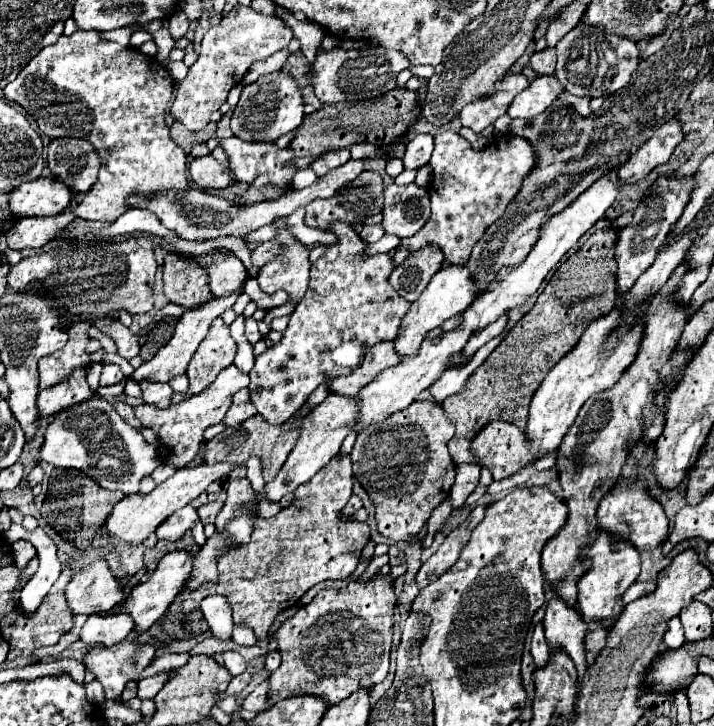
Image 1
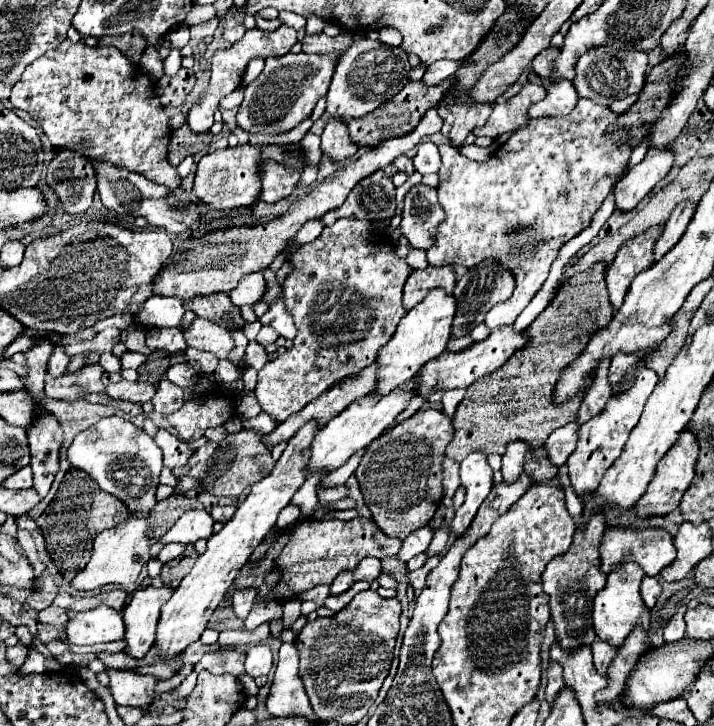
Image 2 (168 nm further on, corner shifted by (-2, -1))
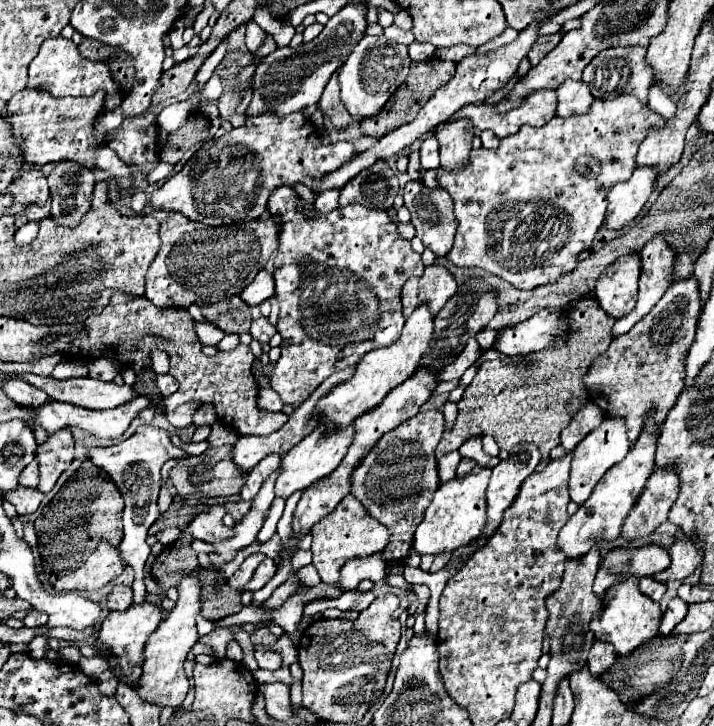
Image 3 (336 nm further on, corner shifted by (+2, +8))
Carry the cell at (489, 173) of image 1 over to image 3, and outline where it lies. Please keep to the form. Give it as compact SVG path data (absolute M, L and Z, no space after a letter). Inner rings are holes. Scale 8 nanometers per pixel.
M627 94L627 96L617 96L613 100L595 100L589 114L571 116L571 118L559 118L559 116L555 116L551 122L547 122L541 128L523 126L517 134L503 138L501 140L501 146L497 150L485 150L485 148L473 150L471 152L471 164L465 166L465 168L461 168L461 170L447 172L443 168L437 168L439 184L441 184L441 188L445 188L451 194L451 198L455 202L455 216L457 216L457 222L459 222L457 236L455 236L455 246L447 254L447 260L451 260L459 268L483 268L487 274L497 276L501 280L507 280L509 284L513 284L515 288L521 288L521 290L535 290L537 286L555 282L557 278L569 274L577 266L577 260L579 260L577 256L583 250L591 248L591 242L593 242L597 230L601 228L601 224L605 220L607 194L609 194L609 190L617 182L629 180L633 170L635 170L635 154L637 154L637 148L645 140L645 136L649 134L649 130L653 130L653 128L659 128L659 130L665 128L665 120L659 114L655 114L647 104L643 104L635 96L629 96Z

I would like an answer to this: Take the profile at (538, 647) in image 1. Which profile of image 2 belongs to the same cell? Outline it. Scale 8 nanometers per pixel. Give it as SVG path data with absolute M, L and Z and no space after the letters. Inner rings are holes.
M549 661L549 667L547 667L547 689L545 689L545 697L547 701L551 703L555 699L555 695L563 689L563 671L561 671L561 665L555 663L555 661Z

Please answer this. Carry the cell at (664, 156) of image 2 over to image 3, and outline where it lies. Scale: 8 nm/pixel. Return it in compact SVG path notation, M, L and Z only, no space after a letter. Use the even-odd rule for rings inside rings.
M635 168L633 176L627 182L615 184L609 192L609 208L603 222L607 230L621 230L633 222L643 210L647 198L653 192L653 182L657 172L651 168Z

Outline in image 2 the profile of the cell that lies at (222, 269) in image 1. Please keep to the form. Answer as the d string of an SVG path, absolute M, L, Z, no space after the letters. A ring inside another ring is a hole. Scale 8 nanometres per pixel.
M253 273L253 275L245 275L245 279L241 279L241 283L237 283L233 291L229 291L229 297L233 305L243 307L259 301L263 293L265 293L265 279L261 273Z

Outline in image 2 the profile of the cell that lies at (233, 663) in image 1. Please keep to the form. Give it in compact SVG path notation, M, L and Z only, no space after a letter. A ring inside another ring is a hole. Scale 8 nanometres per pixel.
M253 645L247 651L245 657L245 671L251 677L259 677L259 675L267 675L271 671L271 663L273 663L273 655L271 649L267 645Z

